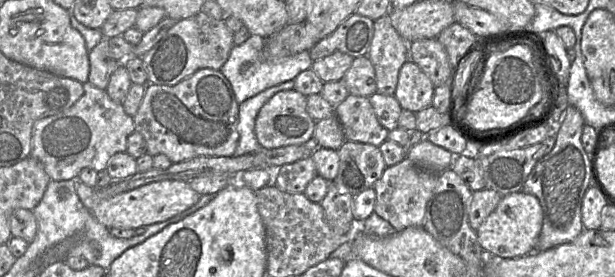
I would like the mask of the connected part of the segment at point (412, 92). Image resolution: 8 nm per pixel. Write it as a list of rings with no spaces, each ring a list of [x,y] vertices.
[[[411,59],[400,68],[394,93],[402,109],[414,113],[432,105],[435,86],[424,71]]]

